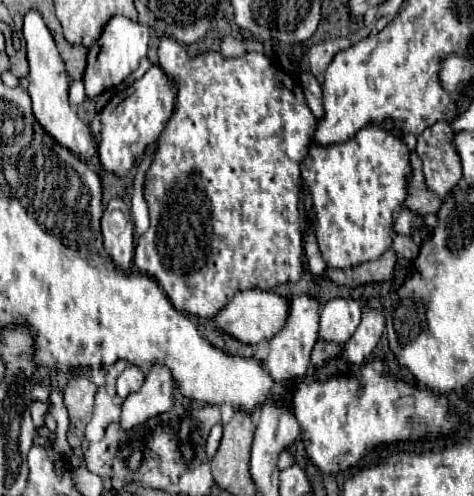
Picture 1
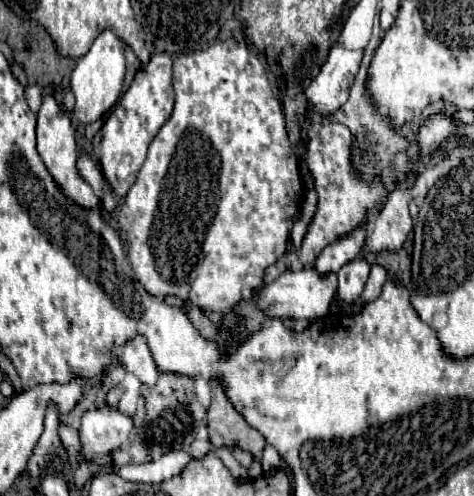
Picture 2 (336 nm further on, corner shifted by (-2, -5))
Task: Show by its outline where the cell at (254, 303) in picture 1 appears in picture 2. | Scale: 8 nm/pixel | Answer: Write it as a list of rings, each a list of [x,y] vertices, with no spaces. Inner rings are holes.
[[[306,266],[298,272],[286,272],[272,284],[266,284],[256,294],[258,306],[268,314],[268,318],[306,318],[316,320],[328,314],[330,302],[336,296],[336,274],[320,274],[314,266]]]

